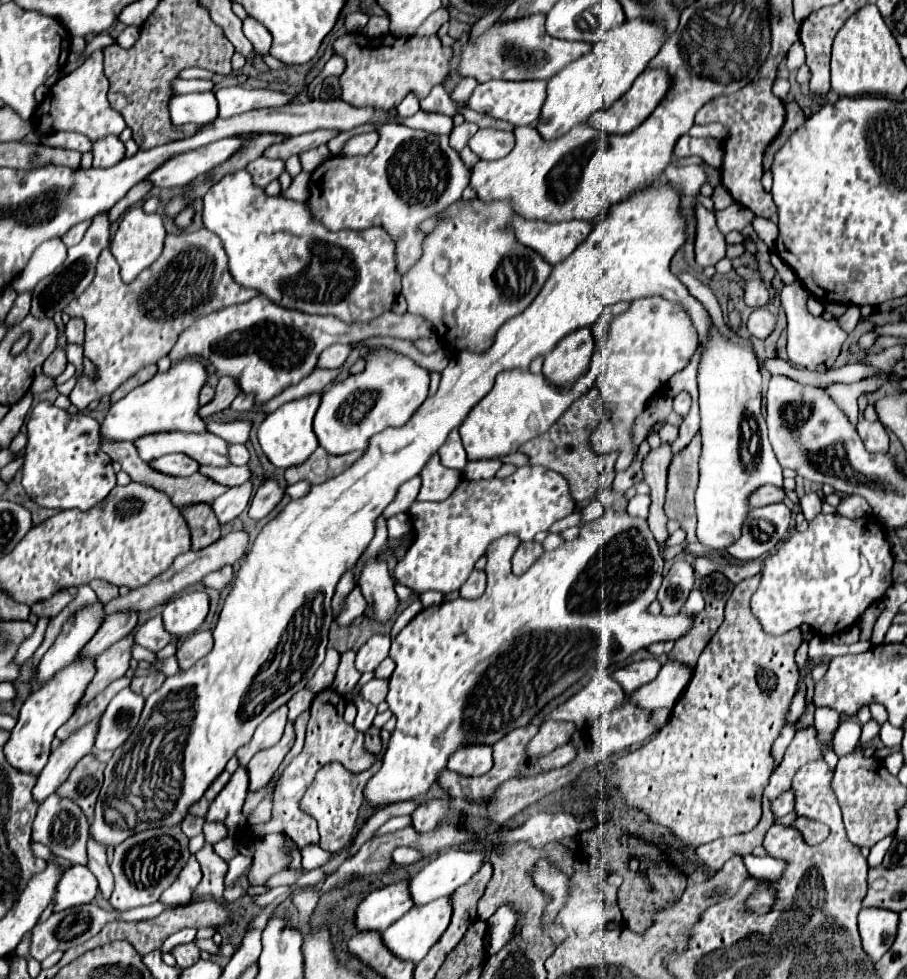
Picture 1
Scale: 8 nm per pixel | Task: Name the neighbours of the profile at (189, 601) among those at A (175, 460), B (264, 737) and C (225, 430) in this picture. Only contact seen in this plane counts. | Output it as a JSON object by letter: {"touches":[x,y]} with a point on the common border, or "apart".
{"A":"apart","B":"apart","C":"apart"}

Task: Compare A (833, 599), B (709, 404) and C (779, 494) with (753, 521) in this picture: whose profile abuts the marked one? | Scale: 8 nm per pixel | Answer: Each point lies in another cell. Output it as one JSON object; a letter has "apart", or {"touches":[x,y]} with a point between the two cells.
{"A":{"touches":[776,546]},"B":{"touches":[741,530]},"C":{"touches":[767,504]}}

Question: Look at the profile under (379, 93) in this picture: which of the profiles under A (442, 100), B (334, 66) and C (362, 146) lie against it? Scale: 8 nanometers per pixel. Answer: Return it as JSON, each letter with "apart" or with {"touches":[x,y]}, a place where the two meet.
{"A":{"touches":[430,90]},"B":{"touches":[343,60]},"C":"apart"}

